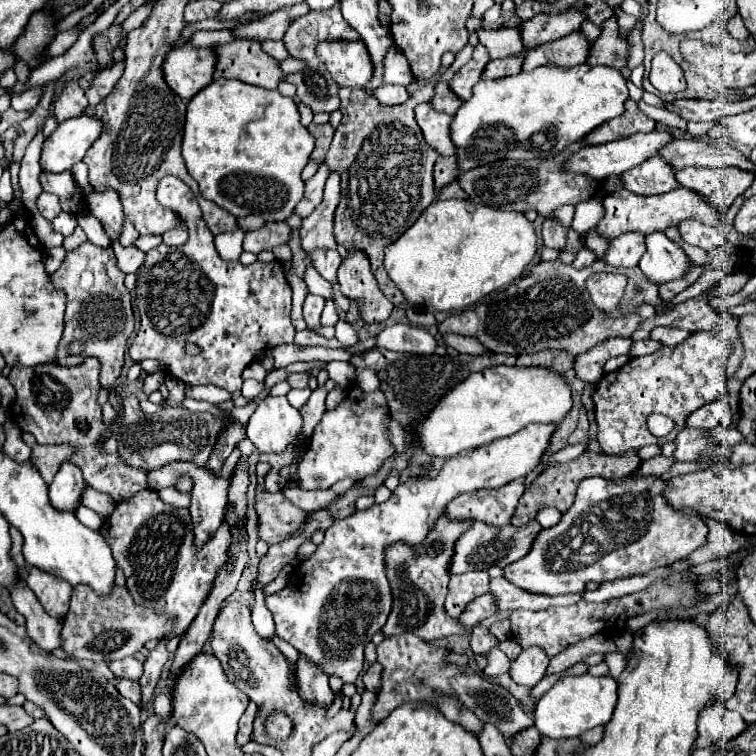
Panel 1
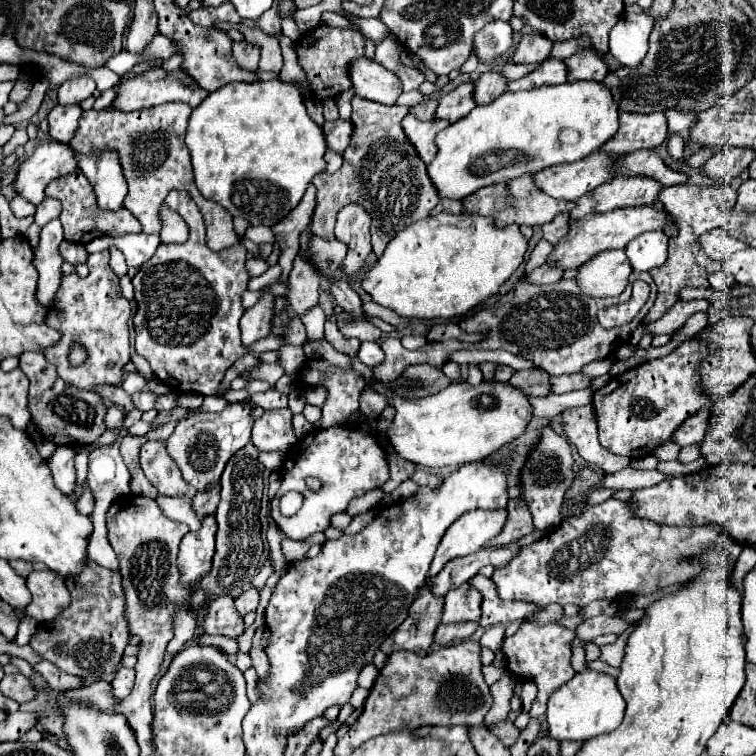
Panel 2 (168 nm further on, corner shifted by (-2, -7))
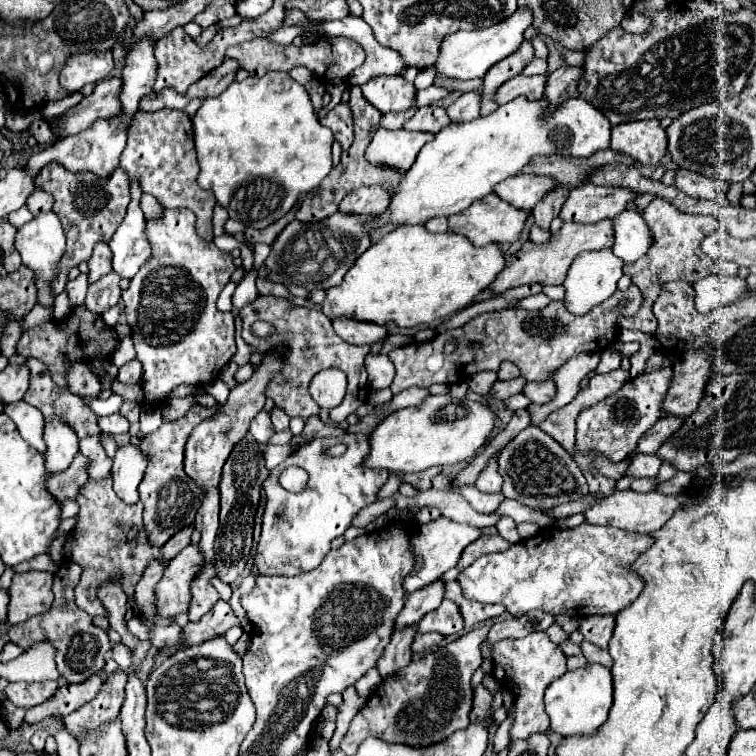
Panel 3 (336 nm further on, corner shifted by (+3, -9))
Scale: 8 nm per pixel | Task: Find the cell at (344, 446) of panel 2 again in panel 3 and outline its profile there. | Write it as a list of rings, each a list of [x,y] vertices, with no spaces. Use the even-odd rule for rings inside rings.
[[[360,432],[338,438],[316,438],[296,448],[282,464],[278,464],[278,468],[270,472],[270,476],[264,480],[268,500],[264,508],[262,534],[254,554],[254,574],[298,576],[302,572],[314,570],[322,562],[326,552],[330,552],[330,542],[344,534],[360,508],[376,502],[378,490],[388,478],[386,470],[370,470],[362,466],[366,454],[368,436]],[[334,444],[346,444],[346,452],[338,458],[324,454],[324,450]],[[286,466],[302,466],[308,472],[308,484],[300,494],[286,492],[278,484],[278,476]]]

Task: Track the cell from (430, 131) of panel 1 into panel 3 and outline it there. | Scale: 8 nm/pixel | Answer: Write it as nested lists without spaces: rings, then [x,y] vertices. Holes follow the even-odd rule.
[[[378,128],[372,136],[372,142],[366,148],[366,160],[374,166],[406,170],[412,166],[420,148],[432,138],[434,134],[428,132]]]

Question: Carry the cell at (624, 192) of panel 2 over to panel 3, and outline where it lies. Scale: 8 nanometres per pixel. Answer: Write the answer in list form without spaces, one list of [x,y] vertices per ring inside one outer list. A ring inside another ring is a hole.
[[[580,184],[574,188],[560,210],[562,222],[596,224],[606,218],[614,218],[626,210],[626,202],[634,200],[634,194],[626,188],[604,188],[594,184]]]

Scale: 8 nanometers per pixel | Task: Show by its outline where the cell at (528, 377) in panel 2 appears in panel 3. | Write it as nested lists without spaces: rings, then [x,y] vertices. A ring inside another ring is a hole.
[[[514,378],[514,380],[508,380],[508,382],[498,380],[498,382],[494,382],[494,386],[490,390],[490,396],[498,398],[498,400],[506,400],[506,398],[510,398],[514,394],[520,394],[524,384],[526,384],[524,378]]]

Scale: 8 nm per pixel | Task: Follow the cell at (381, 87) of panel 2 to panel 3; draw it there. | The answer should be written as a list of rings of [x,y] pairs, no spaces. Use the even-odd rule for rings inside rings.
[[[378,76],[362,86],[364,98],[380,112],[408,110],[414,106],[414,84],[402,76]]]

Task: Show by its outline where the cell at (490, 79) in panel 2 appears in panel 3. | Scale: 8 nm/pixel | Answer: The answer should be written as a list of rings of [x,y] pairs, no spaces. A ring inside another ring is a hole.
[[[468,92],[462,94],[456,102],[452,102],[446,108],[446,114],[450,116],[452,122],[468,122],[480,116],[480,94],[478,92]]]

